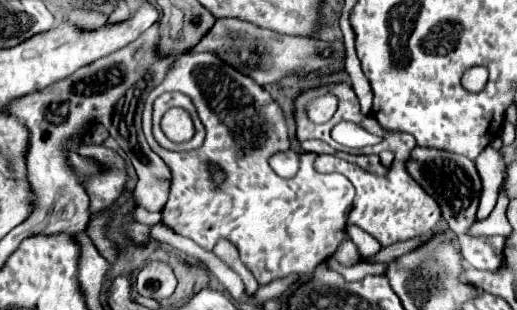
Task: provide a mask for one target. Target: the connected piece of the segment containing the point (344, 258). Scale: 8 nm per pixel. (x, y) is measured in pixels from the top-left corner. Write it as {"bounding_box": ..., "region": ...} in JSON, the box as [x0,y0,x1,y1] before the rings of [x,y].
{"bounding_box":[332,236,362,268],"region":[[[344,236],[344,244],[340,244],[336,256],[332,256],[332,258],[334,258],[338,264],[346,266],[346,268],[350,268],[350,266],[362,262],[362,256],[360,256],[356,244],[350,240],[350,236]]]}

